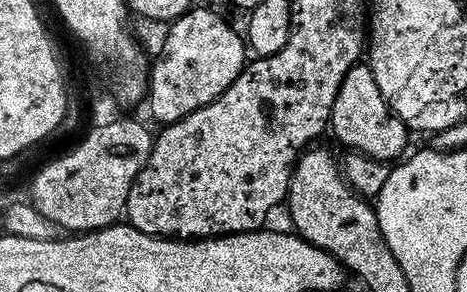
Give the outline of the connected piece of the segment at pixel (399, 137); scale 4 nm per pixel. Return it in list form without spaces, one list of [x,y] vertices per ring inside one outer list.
[[[367,65],[351,67],[341,81],[341,89],[337,89],[337,101],[333,101],[330,134],[335,134],[344,143],[344,148],[364,151],[374,159],[395,161],[408,150],[407,129],[408,124],[391,111],[381,95],[371,68]]]

